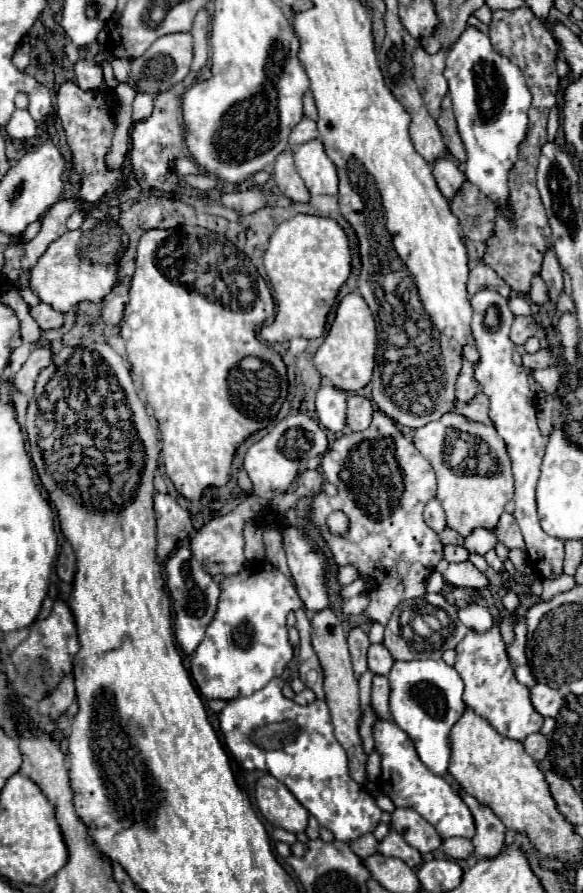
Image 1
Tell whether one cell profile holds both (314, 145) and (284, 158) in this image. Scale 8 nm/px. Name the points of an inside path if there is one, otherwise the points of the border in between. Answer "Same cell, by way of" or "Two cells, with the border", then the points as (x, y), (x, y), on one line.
Two cells, with the border (293, 148), (297, 172), (313, 198)

